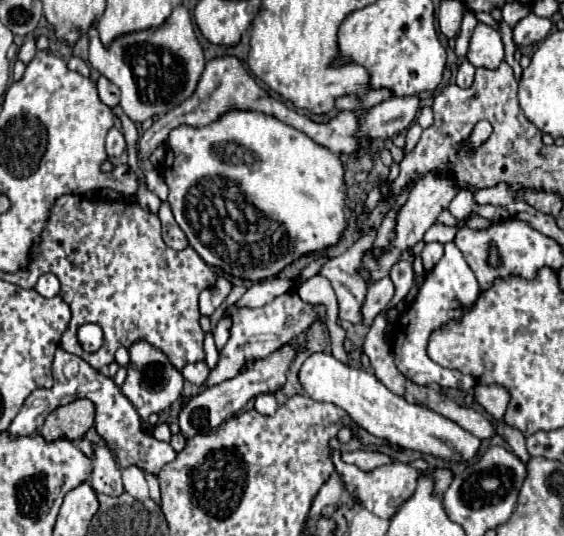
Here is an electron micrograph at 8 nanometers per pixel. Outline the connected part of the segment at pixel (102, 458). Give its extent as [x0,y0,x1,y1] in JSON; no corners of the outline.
[90,448,122,496]

